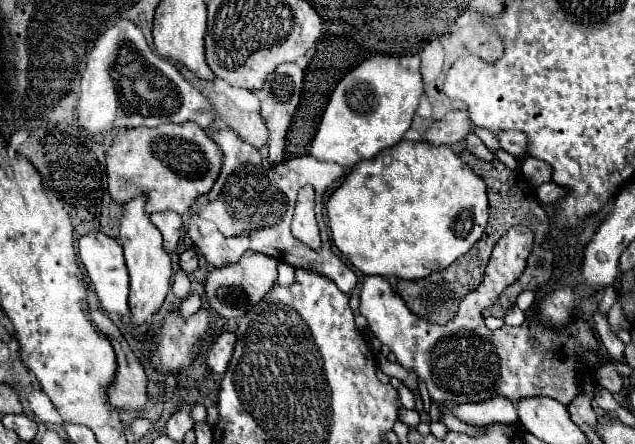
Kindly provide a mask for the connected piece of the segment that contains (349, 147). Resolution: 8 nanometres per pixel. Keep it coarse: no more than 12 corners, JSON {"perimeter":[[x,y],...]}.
{"perimeter":[[372,56],[324,108],[312,156],[344,168],[398,144],[418,56]]}

